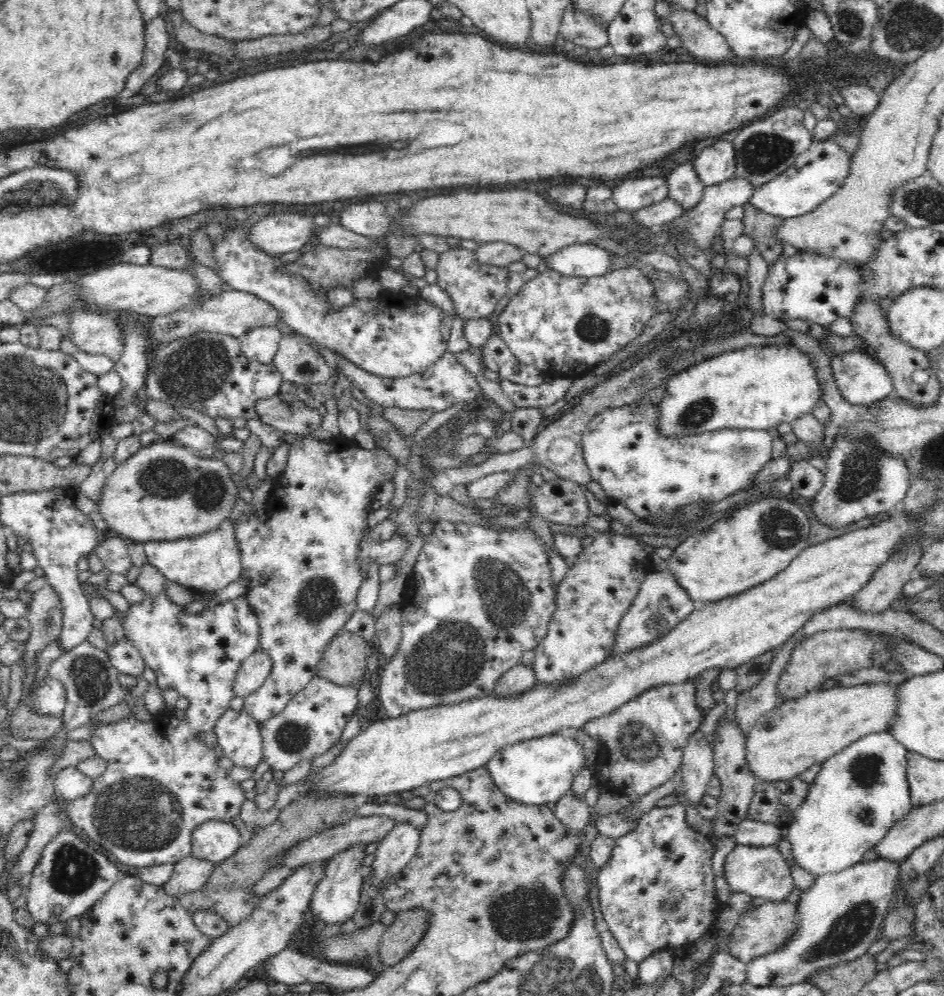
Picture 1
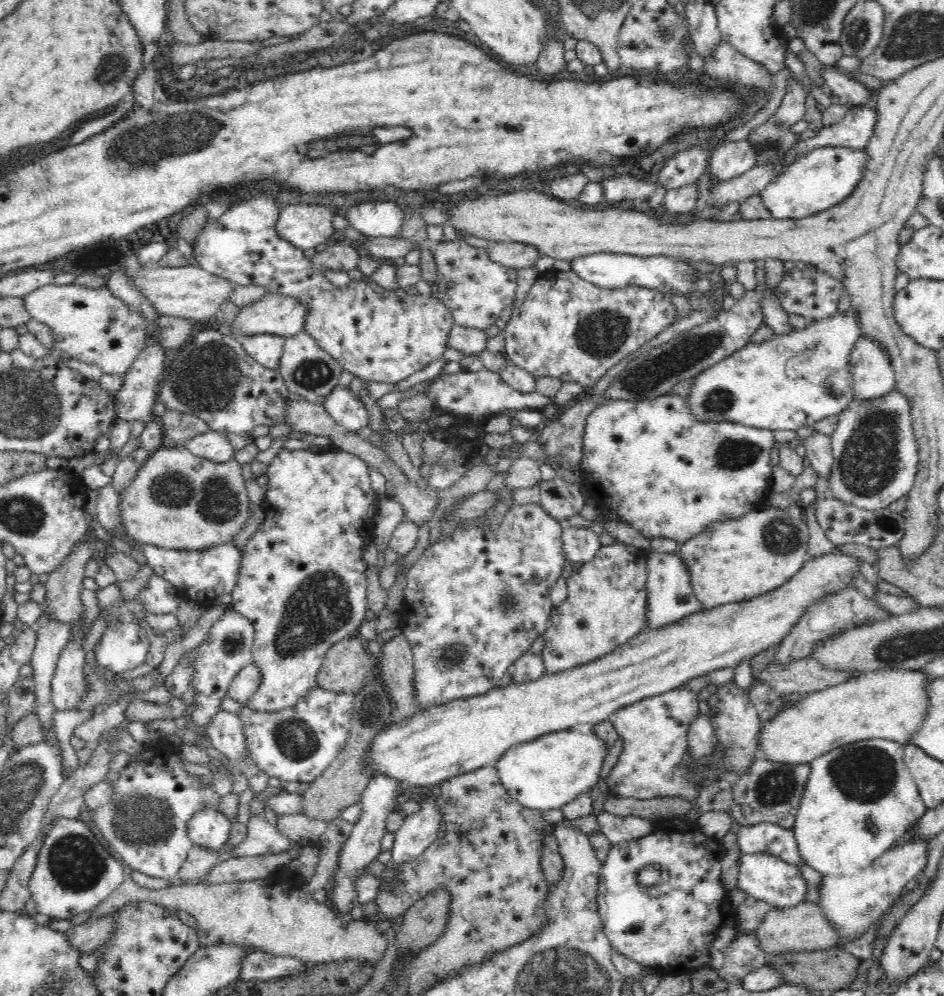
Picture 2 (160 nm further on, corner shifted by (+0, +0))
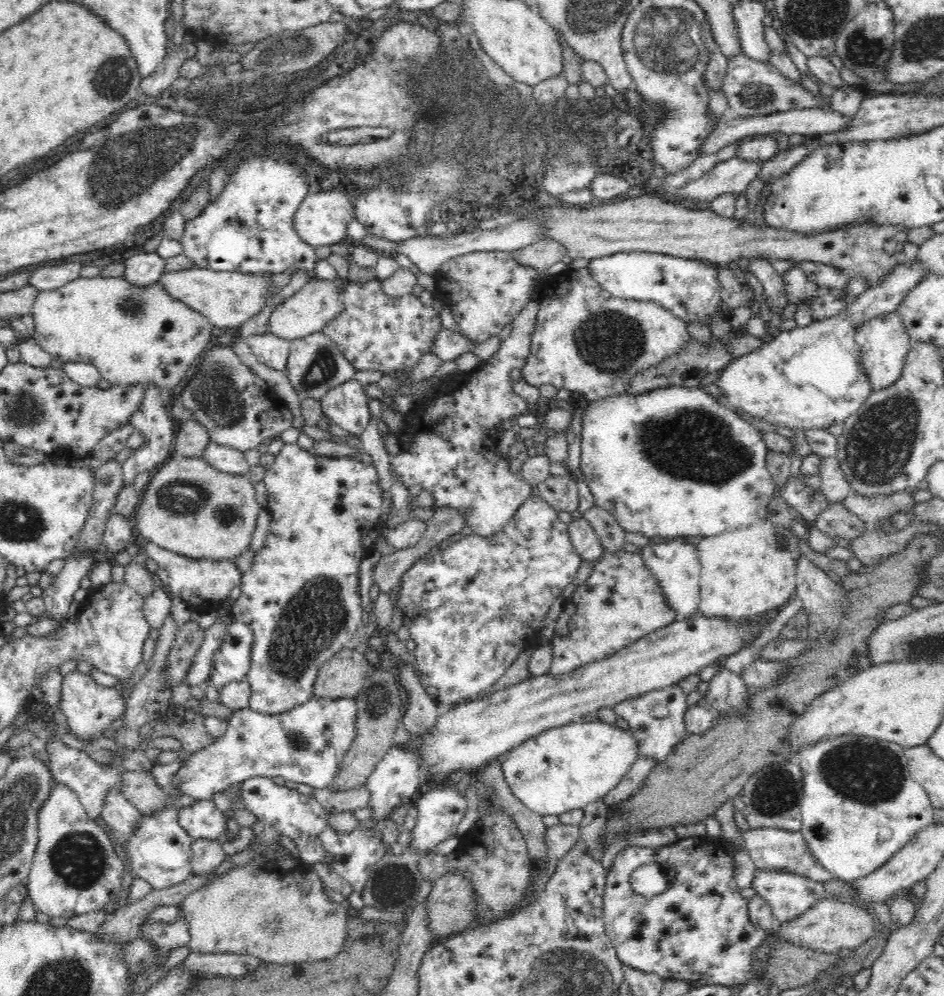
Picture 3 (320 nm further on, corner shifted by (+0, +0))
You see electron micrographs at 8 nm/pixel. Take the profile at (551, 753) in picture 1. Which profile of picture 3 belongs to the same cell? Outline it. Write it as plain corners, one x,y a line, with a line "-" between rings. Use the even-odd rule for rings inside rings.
598,719
591,722
576,720
570,724
550,728
515,746
501,759
502,772
516,799
530,811
542,817
560,817
566,812
583,810
588,804
603,800
614,786
618,786
622,776
626,776
626,772
632,768
634,760
638,758
638,748
638,741
632,736
630,729
624,730
616,723

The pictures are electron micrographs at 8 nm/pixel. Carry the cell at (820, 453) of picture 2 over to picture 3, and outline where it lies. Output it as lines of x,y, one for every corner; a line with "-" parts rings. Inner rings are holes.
819,458
823,462
820,468
822,496
828,498
830,502
843,502
844,498
850,494
850,482
846,480
846,475
841,470
841,465
837,458

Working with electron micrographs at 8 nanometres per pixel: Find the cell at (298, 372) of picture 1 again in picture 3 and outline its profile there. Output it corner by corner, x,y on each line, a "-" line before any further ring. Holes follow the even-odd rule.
321,332
291,342
286,374
288,375
292,387
296,390
300,401
312,398
320,402
332,388
354,379
356,373
357,371
354,369
354,366
342,355
337,344
330,338
326,338

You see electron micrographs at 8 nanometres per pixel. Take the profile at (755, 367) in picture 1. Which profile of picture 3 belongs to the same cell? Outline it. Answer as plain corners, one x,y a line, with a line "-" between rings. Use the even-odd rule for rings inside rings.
918,258
909,263
897,264
879,285
868,287
839,315
814,321
804,328
796,327
790,331
780,332
770,343
763,343
757,350
732,361
722,370
721,377
716,382
721,396
716,400
734,412
743,410
774,426
786,426
790,429
798,428
803,431
810,428
826,429
834,424
846,422
847,418
858,412
862,404
869,400
872,392
866,375
863,374
856,345
860,324
876,319
881,314
897,311
902,300
910,294
910,290
916,288
918,282
928,275
928,269
924,270
924,265
918,261

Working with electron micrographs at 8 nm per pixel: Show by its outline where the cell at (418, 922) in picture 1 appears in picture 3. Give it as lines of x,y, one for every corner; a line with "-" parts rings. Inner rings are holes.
450,872
434,881
426,900
426,907
428,907
428,927
435,943
445,941
450,936
471,927
476,918
474,890
469,878
460,872

